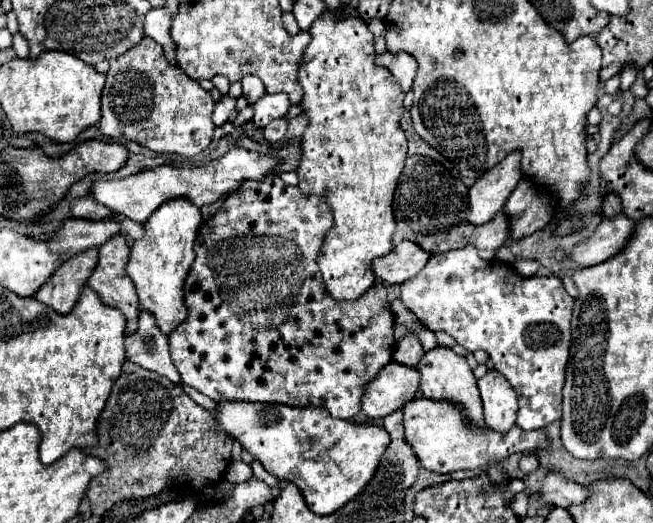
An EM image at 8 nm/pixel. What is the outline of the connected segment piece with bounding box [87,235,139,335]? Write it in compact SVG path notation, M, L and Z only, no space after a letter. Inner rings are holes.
M113 235L111 239L107 239L101 247L99 247L99 263L95 267L95 271L91 273L87 285L99 295L101 303L113 309L119 309L125 319L127 319L127 335L133 333L137 329L137 313L139 313L139 301L137 301L137 293L135 293L135 285L133 281L127 277L125 273L125 265L129 259L129 245L125 241L123 235Z

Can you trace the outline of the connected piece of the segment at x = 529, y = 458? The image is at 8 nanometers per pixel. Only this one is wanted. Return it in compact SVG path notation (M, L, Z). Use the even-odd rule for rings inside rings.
M533 453L523 455L523 457L519 459L519 469L521 469L521 473L525 473L525 475L537 471L537 469L539 469L539 459L537 459L537 455L533 455Z

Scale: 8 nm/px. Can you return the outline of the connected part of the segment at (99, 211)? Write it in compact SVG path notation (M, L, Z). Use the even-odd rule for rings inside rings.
M79 197L71 205L71 213L73 213L73 217L81 217L81 219L105 219L113 211L95 203L91 197Z

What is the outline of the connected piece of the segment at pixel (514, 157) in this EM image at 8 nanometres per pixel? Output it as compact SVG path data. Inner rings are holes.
M511 151L501 163L483 173L469 189L469 221L483 225L505 207L511 191L521 181L521 151Z

